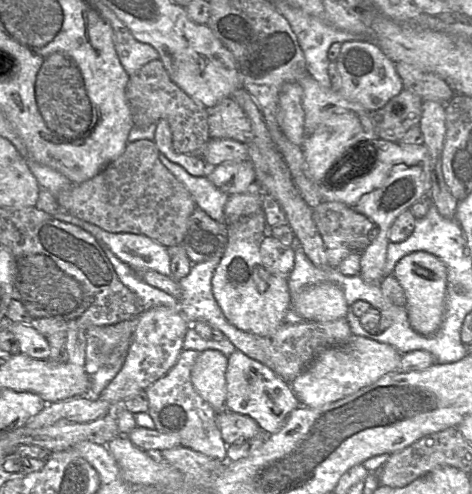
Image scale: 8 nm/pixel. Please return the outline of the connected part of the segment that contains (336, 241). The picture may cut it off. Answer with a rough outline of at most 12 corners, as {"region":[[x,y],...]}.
{"region":[[341,202],[313,219],[331,267],[362,254],[375,226]]}

